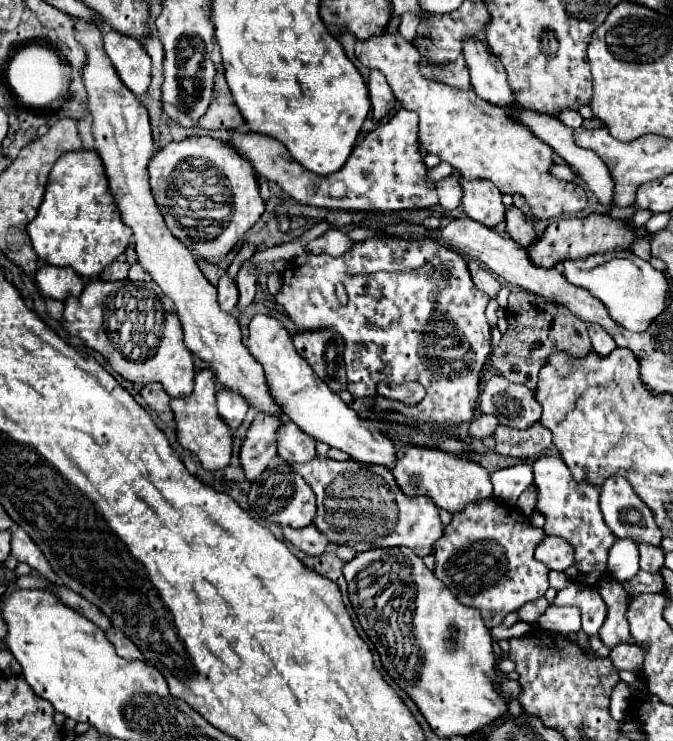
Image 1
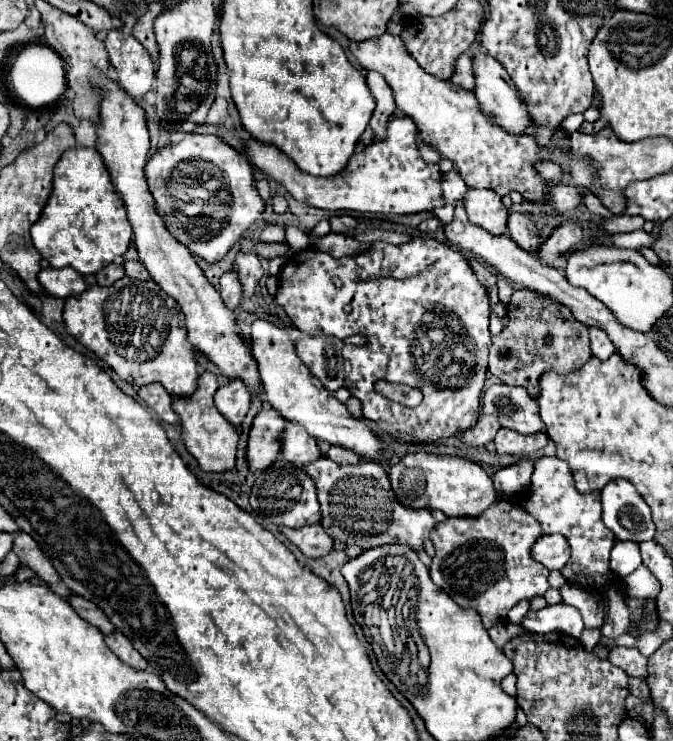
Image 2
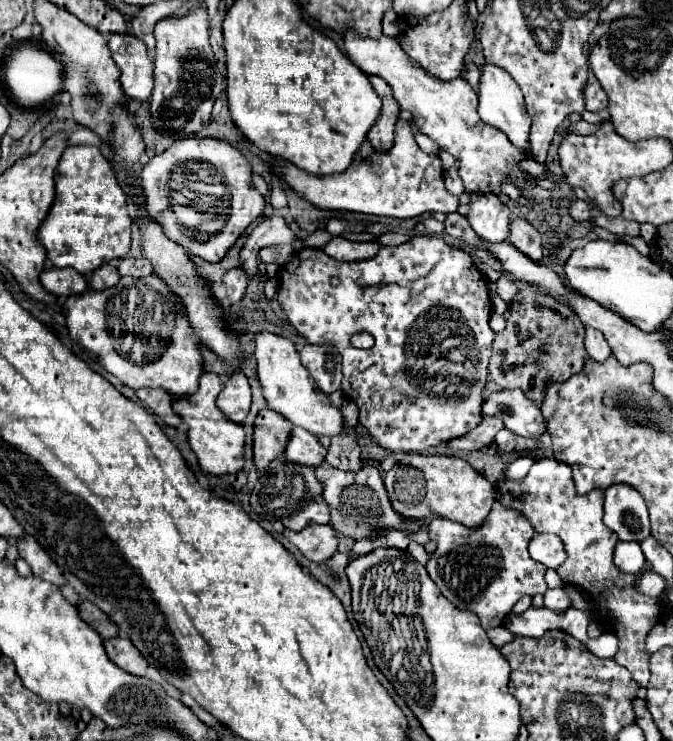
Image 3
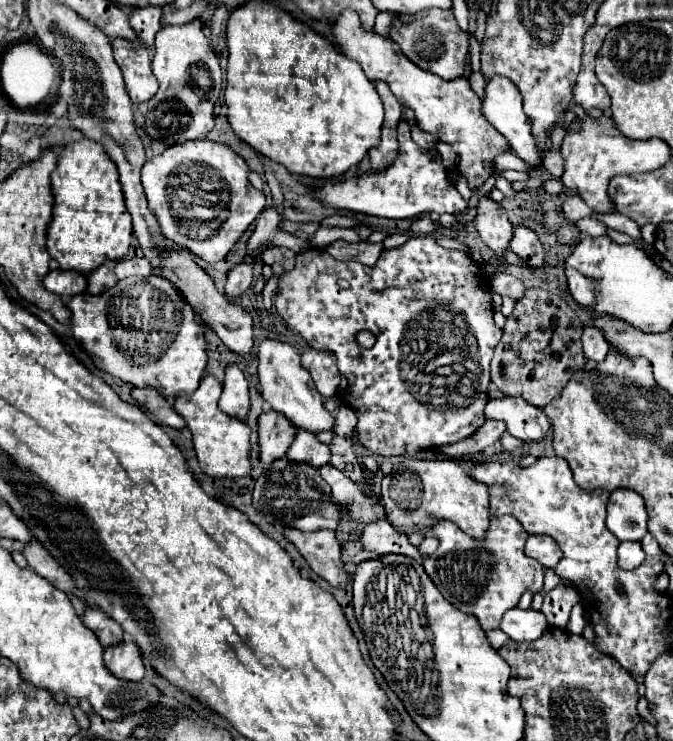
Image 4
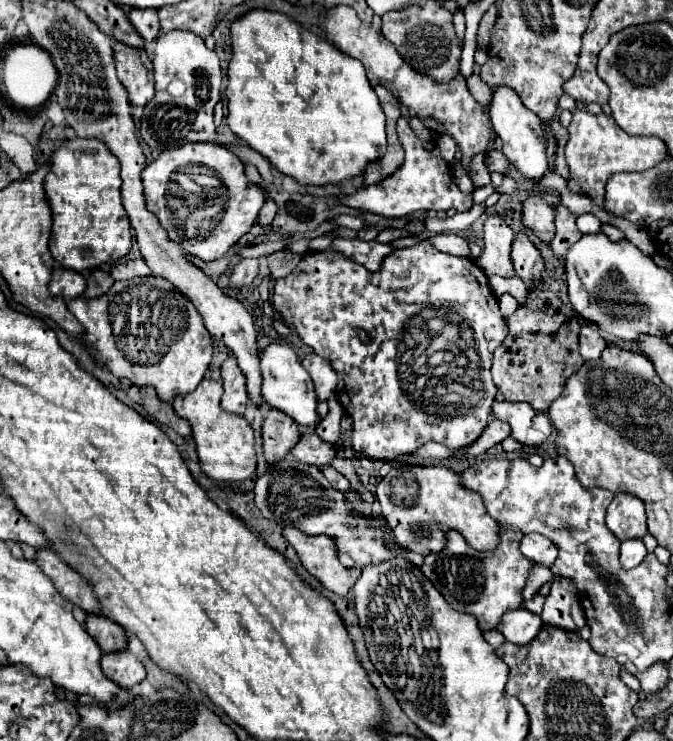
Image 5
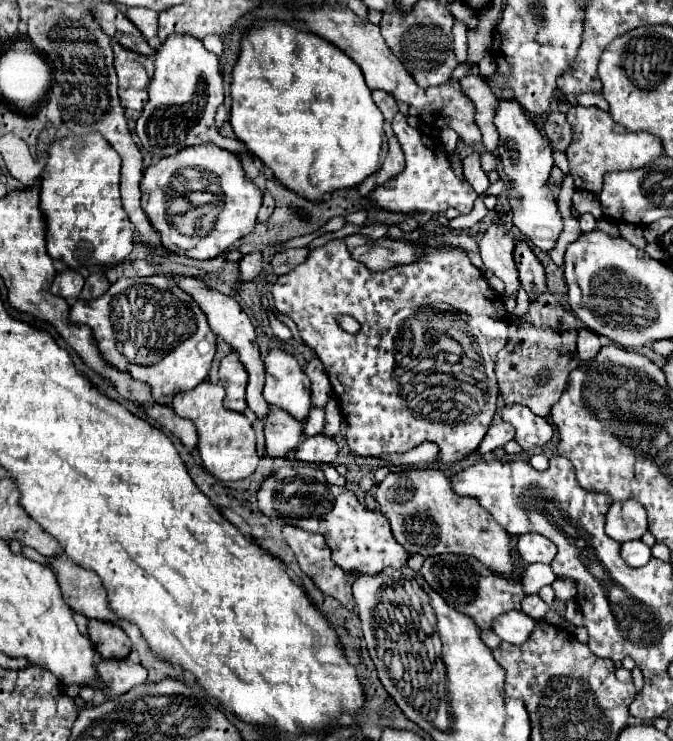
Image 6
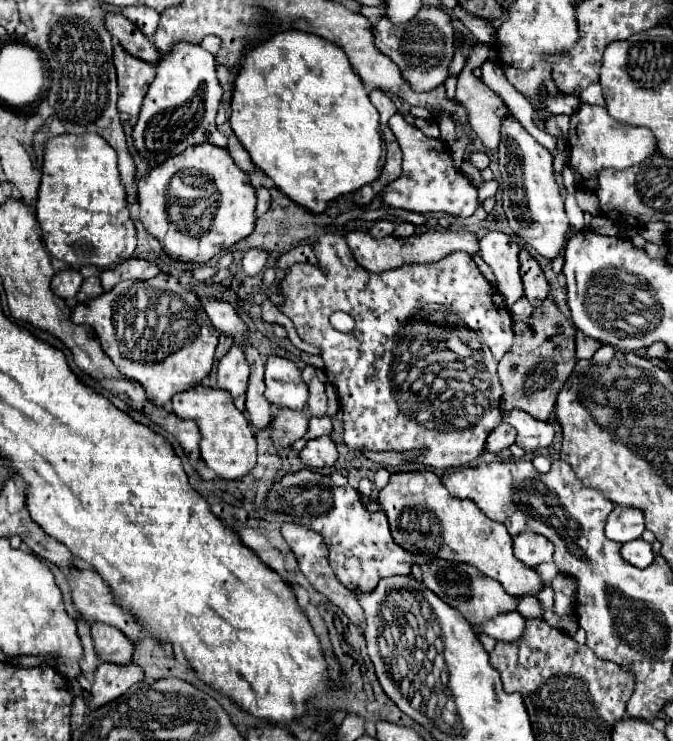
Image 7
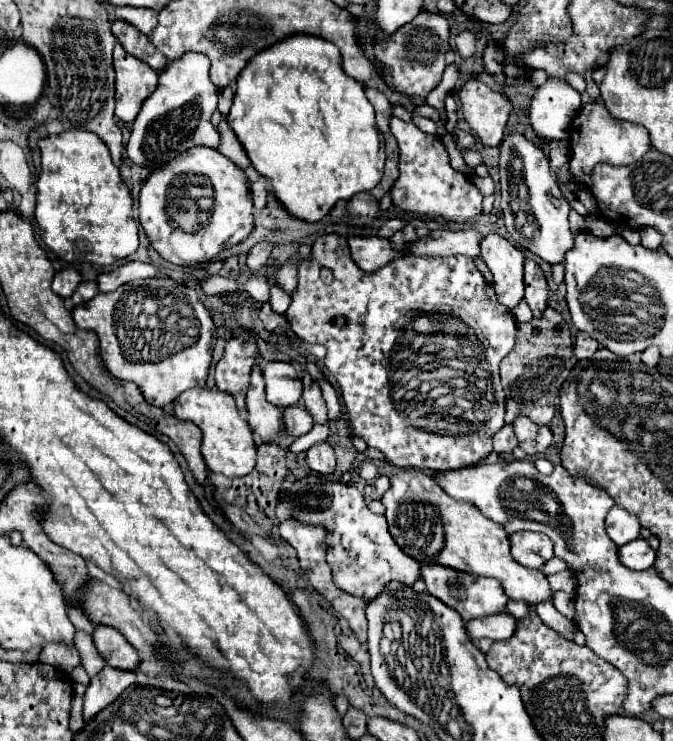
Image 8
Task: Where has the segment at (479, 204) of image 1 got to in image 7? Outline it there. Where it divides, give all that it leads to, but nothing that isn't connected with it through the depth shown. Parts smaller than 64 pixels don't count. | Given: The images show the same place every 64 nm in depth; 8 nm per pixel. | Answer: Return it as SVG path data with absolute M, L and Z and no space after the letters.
M488 232L480 240L480 256L494 270L498 292L508 306L522 296L518 250L520 246L504 232Z

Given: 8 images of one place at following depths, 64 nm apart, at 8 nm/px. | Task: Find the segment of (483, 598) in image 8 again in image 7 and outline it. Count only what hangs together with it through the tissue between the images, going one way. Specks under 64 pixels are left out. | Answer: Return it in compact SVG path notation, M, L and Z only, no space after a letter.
M434 558L422 564L422 582L438 598L442 598L446 604L456 608L472 626L480 626L498 614L516 610L520 600L508 594L500 582L486 578L478 568L472 568L472 564L464 564L464 562L450 562L450 560L444 562L440 558Z

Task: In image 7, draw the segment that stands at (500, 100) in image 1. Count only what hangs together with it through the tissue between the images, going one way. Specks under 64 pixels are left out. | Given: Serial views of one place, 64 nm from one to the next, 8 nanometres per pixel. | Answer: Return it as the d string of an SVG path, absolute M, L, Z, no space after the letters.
M512 114L504 116L500 134L498 162L502 174L502 204L508 224L524 240L524 244L532 246L540 256L552 260L562 252L566 244L564 236L570 228L564 212L564 198L560 196L552 172L552 154L538 144Z

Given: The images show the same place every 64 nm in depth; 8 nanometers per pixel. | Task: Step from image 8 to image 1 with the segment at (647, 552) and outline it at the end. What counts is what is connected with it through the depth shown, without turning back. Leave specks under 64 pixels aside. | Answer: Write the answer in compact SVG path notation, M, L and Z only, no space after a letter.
M616 540L608 552L608 572L616 580L630 580L638 574L638 544L632 540Z

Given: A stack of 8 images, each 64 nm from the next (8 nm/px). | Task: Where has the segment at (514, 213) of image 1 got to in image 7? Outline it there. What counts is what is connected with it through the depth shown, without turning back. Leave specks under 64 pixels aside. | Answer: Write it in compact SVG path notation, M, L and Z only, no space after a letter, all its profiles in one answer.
M524 248L520 250L518 258L520 258L520 276L524 282L524 296L534 306L538 306L548 296L548 282L542 274L540 264Z

